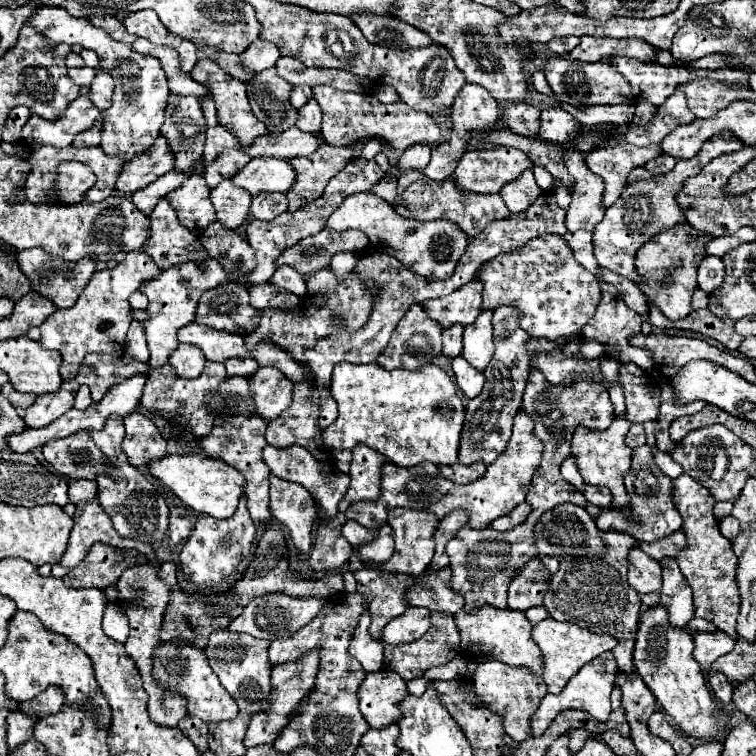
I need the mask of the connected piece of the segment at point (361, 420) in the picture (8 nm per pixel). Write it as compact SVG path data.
M343 361L333 369L331 391L339 405L339 417L323 431L325 447L353 449L357 443L365 443L367 447L379 451L399 467L411 467L423 461L435 465L453 465L459 461L457 451L465 419L465 405L457 393L453 379L439 365L425 365L417 371L407 371L407 369L389 371L379 363L355 365Z

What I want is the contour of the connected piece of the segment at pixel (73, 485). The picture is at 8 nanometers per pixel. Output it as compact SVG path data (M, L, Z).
M69 481L69 501L79 503L85 499L97 499L97 483L95 481Z

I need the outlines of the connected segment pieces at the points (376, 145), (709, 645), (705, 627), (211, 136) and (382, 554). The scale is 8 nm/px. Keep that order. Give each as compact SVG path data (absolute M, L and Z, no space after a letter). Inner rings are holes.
M372 139L368 141L361 154L356 157L356 159L364 158L364 159L374 159L374 157L383 149L383 145L380 143L380 141L376 139Z
M715 631L715 633L697 633L695 637L695 649L693 649L693 657L697 659L697 663L701 665L703 671L709 669L709 665L719 659L721 655L733 651L735 641L729 639L729 635L725 635L723 631Z
M697 618L691 619L691 623L689 623L689 629L685 629L691 637L695 635L695 633L699 632L714 632L716 630L716 627L713 623L703 619L703 618Z
M215 125L215 127L207 127L207 141L205 141L205 151L201 157L201 165L207 167L209 163L213 163L213 159L217 159L217 155L225 149L231 147L239 147L237 139L233 139L233 133L229 133L227 127Z
M377 535L373 541L353 549L353 553L357 553L361 561L375 561L375 563L385 563L393 555L393 551L395 551L393 535Z

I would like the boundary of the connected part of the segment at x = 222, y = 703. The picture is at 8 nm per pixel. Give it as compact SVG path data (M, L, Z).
M159 643L153 651L153 679L157 685L173 695L181 695L187 699L187 713L191 717L199 717L205 723L219 723L229 721L239 715L239 707L235 699L225 691L225 687L219 683L217 675L207 663L205 649L191 647L189 643Z

